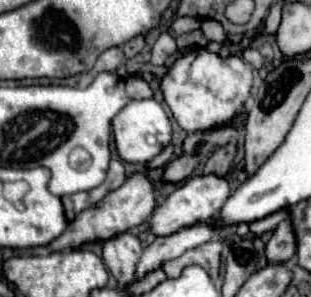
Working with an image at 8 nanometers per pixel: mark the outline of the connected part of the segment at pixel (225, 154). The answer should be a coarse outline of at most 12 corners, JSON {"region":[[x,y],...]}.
{"region":[[234,145],[216,149],[204,173],[224,177],[234,159]]}

